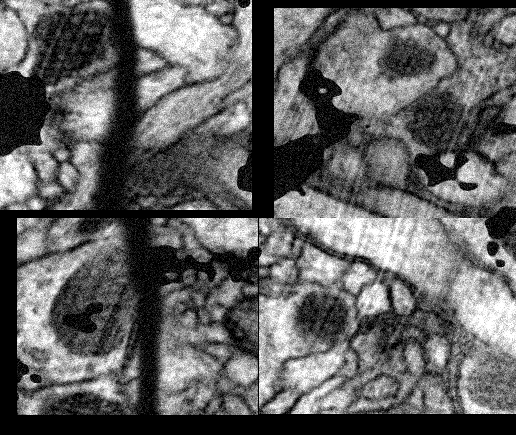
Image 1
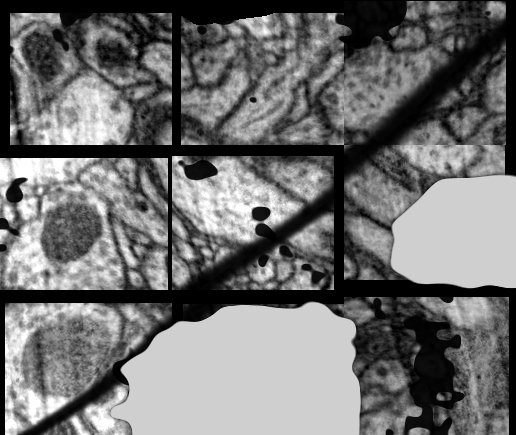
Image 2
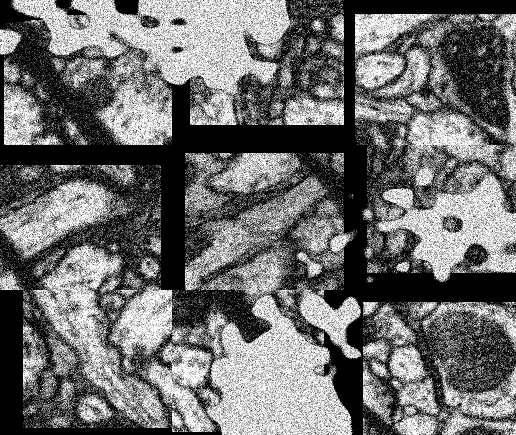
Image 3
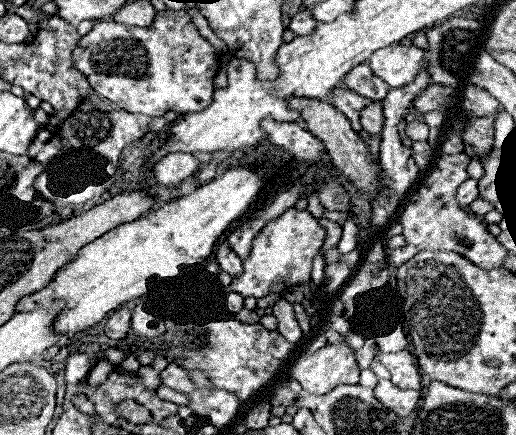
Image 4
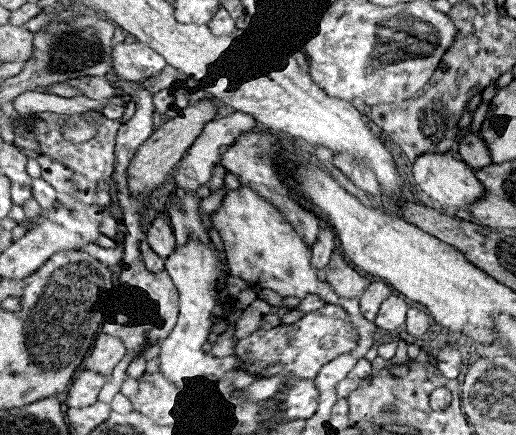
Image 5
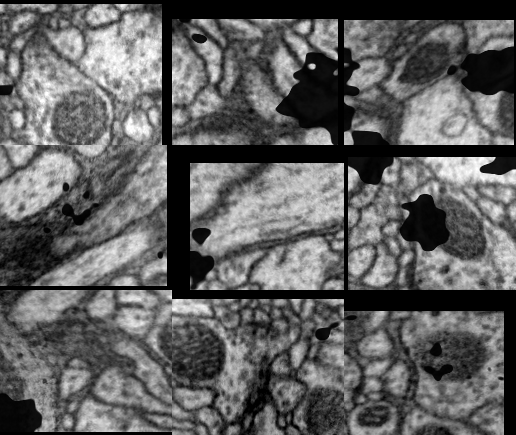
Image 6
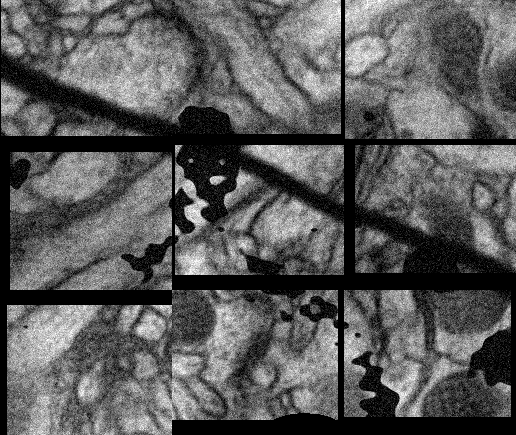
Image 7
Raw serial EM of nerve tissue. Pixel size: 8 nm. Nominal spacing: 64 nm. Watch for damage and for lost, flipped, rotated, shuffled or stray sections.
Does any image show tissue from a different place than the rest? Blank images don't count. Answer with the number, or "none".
none

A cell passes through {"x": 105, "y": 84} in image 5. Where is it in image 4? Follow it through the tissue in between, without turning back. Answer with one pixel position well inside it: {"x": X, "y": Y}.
{"x": 433, "y": 99}

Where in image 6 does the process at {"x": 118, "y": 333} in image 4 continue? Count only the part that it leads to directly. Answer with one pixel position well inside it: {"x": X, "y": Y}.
{"x": 102, "y": 307}

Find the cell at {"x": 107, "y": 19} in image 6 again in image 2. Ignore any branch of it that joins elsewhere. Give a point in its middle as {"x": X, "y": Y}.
{"x": 407, "y": 37}

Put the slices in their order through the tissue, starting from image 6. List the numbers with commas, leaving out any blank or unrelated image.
6, 2, 7, 3, 1, 4, 5

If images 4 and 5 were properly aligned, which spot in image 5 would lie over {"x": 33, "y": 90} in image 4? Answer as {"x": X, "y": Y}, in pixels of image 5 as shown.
{"x": 494, "y": 76}

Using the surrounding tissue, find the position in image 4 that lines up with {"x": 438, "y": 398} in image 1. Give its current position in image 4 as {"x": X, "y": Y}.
{"x": 72, "y": 417}

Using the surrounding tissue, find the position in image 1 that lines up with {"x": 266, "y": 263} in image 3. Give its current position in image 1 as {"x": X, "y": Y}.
{"x": 456, "y": 267}

